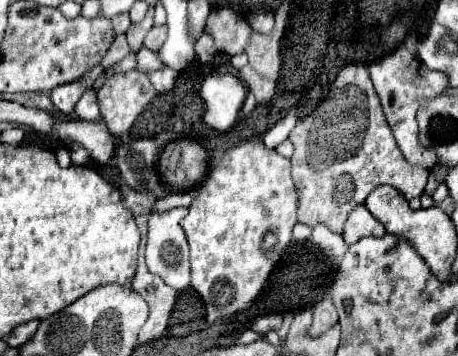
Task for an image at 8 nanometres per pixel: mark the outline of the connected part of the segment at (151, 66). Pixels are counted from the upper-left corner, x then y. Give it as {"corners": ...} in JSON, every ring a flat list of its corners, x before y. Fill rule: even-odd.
{"corners":[[142,47,136,54,136,62,137,69,145,74,149,74,149,72,156,71,164,66,158,56,145,47]]}

